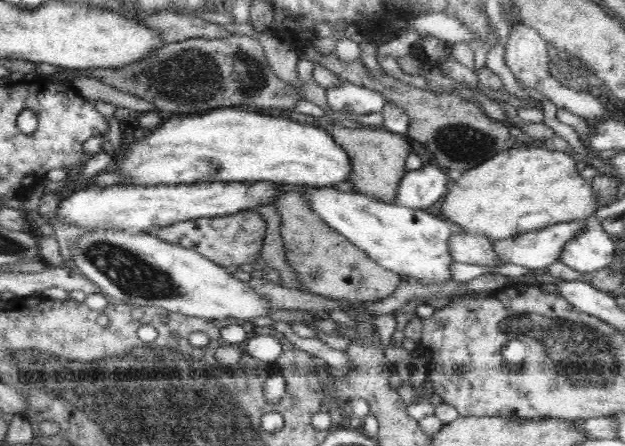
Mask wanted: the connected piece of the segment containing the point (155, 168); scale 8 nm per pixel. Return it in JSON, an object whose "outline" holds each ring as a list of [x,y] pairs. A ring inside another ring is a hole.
{"outline":[[[241,107],[237,108],[217,108],[209,112],[201,114],[190,115],[189,117],[172,117],[166,118],[164,122],[156,127],[154,130],[142,133],[138,136],[132,144],[127,147],[123,145],[122,152],[124,156],[119,160],[113,160],[108,168],[113,171],[118,171],[124,176],[124,182],[118,185],[133,185],[134,187],[155,187],[155,185],[179,185],[179,184],[199,184],[203,182],[235,182],[235,181],[267,181],[273,182],[273,184],[289,184],[289,185],[308,185],[318,188],[324,188],[325,186],[333,186],[342,181],[348,181],[352,175],[353,166],[349,162],[349,156],[347,152],[335,142],[333,136],[327,130],[317,128],[309,124],[301,124],[297,121],[280,116],[270,116],[259,114],[257,112],[251,112],[251,110],[243,110]]]}

